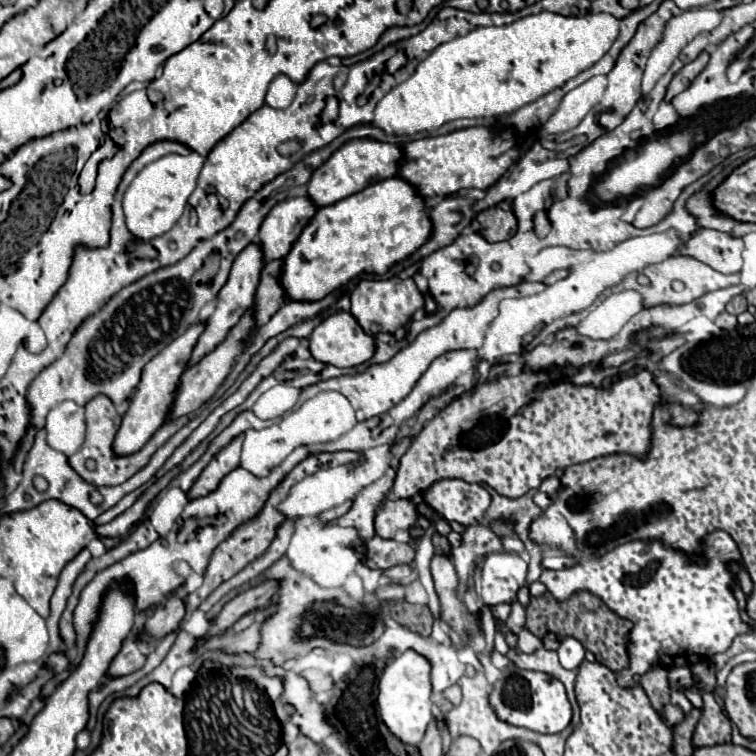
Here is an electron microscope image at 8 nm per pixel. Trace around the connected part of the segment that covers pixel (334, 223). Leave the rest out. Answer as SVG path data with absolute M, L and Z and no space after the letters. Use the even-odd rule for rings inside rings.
M387 178L383 182L375 182L365 190L343 198L331 206L317 208L315 216L301 230L299 238L291 246L289 254L283 258L285 270L281 270L281 286L285 286L285 294L293 302L315 302L345 286L351 278L369 272L369 274L385 274L395 262L401 262L417 248L421 248L431 234L431 220L427 216L423 198L409 186L401 182L401 178Z

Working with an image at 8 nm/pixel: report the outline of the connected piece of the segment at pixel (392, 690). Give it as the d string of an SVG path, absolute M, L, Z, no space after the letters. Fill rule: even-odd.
M405 650L403 654L395 656L383 670L379 682L379 712L387 728L403 742L417 746L423 736L425 728L433 718L433 702L431 702L431 664L425 656L417 654L415 650Z

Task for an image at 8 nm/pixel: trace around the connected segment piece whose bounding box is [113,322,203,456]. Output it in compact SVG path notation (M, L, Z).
M203 322L189 326L189 330L183 336L175 338L169 346L165 346L155 358L151 358L145 364L145 368L141 372L141 380L139 380L139 384L135 386L135 390L133 390L133 394L129 398L131 404L129 404L127 412L123 414L123 418L121 418L121 428L115 434L113 454L129 456L129 454L137 452L155 434L155 430L163 426L163 422L167 418L167 412L169 412L169 406L171 406L171 402L175 398L179 378L181 378L183 370L187 368L187 360L189 360L191 350L193 350L193 346L195 346L201 332L203 332Z

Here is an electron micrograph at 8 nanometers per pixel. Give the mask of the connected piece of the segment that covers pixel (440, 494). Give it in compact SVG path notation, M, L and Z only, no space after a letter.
M439 480L433 486L429 486L425 494L425 502L435 508L445 520L455 520L463 526L471 524L483 524L483 514L491 504L491 494L481 484L469 484L465 480Z

